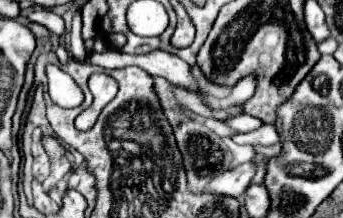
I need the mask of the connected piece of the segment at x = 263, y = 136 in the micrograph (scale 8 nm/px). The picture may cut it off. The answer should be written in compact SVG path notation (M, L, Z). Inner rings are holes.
M263 123L259 130L235 134L233 141L237 144L266 143L266 145L273 145L279 141L279 134L275 126Z

